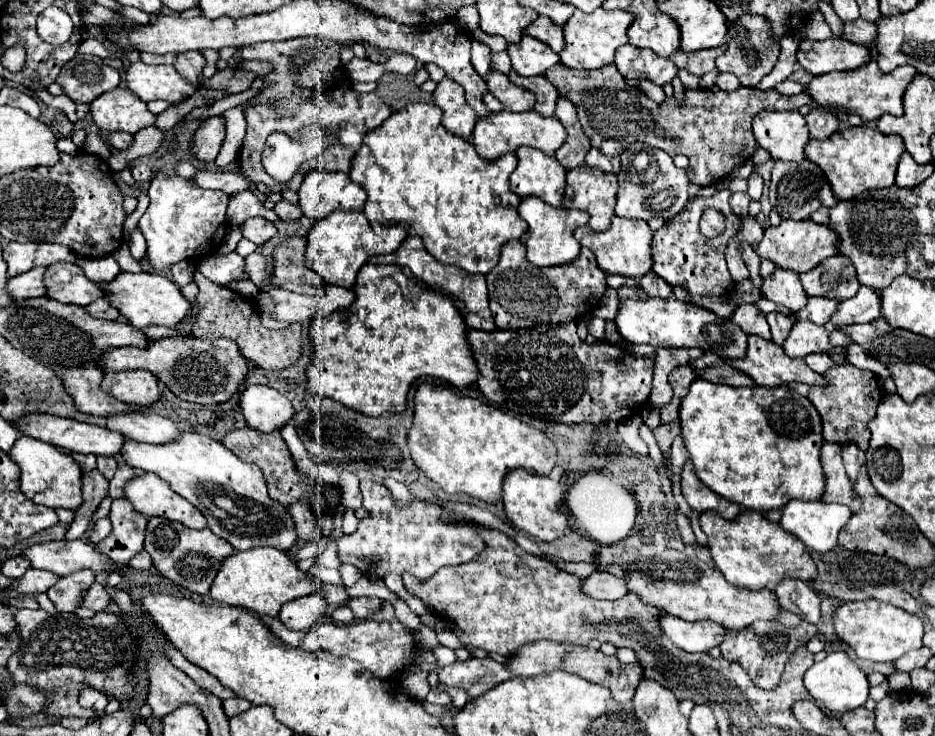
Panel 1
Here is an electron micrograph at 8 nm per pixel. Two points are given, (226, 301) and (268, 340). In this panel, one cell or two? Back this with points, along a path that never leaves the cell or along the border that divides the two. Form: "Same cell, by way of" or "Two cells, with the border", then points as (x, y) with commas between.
Same cell, by way of (257, 345)

